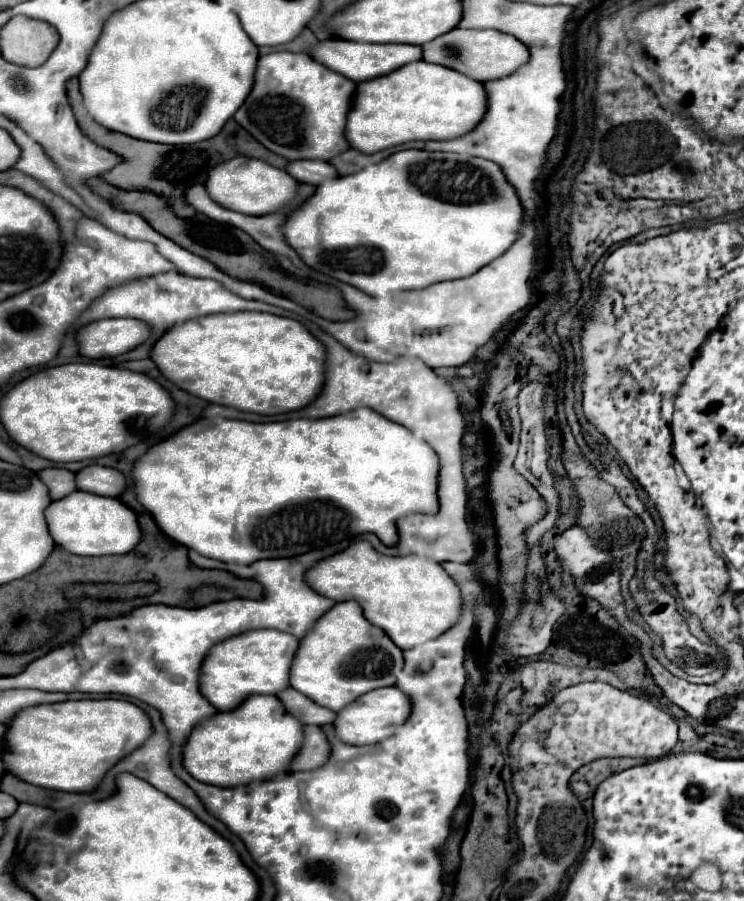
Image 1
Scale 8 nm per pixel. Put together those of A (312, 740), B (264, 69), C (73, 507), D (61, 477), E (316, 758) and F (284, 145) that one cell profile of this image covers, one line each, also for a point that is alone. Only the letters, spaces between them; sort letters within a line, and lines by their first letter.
A E
B F
C
D

